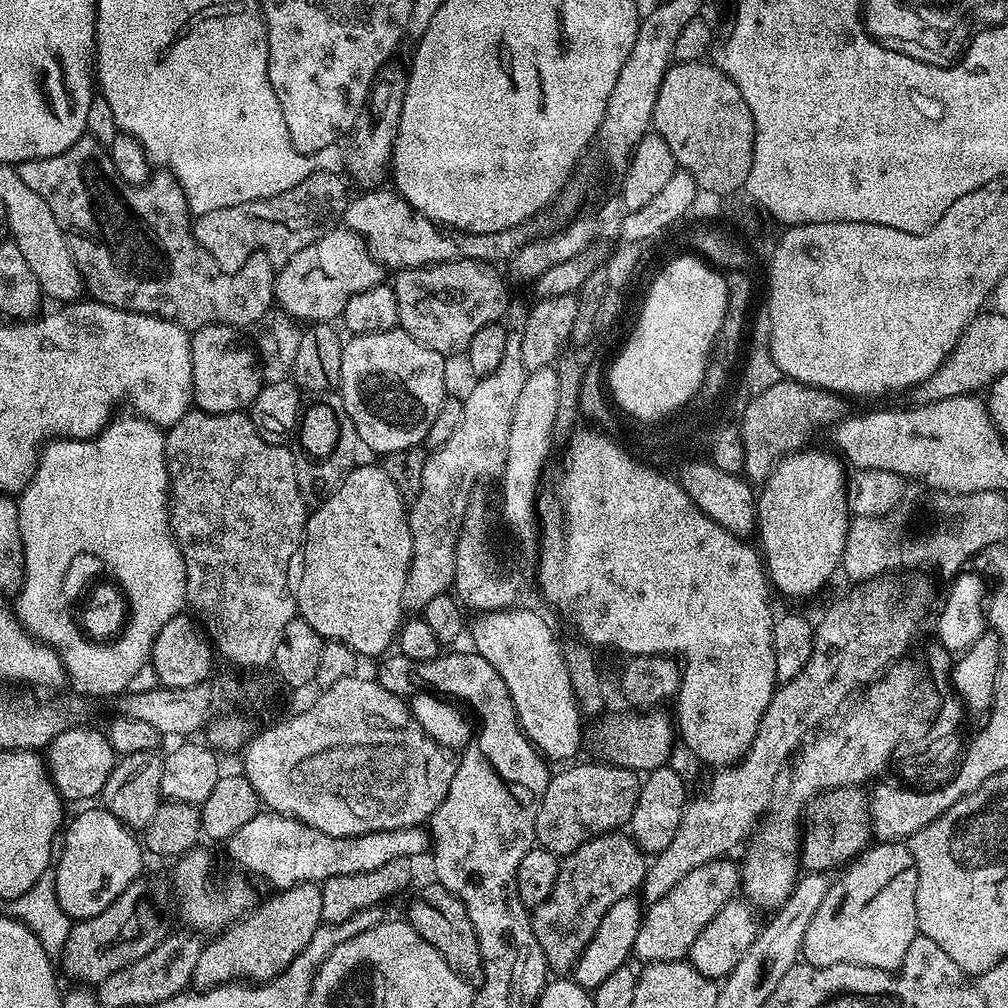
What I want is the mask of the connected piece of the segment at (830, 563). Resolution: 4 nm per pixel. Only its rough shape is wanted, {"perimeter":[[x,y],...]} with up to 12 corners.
{"perimeter":[[797,450],[763,481],[771,587],[812,596],[841,571],[839,455]]}

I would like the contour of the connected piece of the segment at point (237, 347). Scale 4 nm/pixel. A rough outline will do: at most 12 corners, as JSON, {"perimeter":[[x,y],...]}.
{"perimeter":[[228,324],[195,329],[192,402],[201,412],[251,409],[256,356]]}

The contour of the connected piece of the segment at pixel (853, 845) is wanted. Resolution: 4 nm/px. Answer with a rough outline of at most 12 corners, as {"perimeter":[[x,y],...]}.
{"perimeter":[[863,787],[832,788],[802,812],[804,872],[843,869],[873,839]]}

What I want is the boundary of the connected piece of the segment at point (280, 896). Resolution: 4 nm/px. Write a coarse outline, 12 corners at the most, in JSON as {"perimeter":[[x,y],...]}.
{"perimeter":[[320,884],[259,901],[205,943],[193,989],[267,982],[322,923]]}

